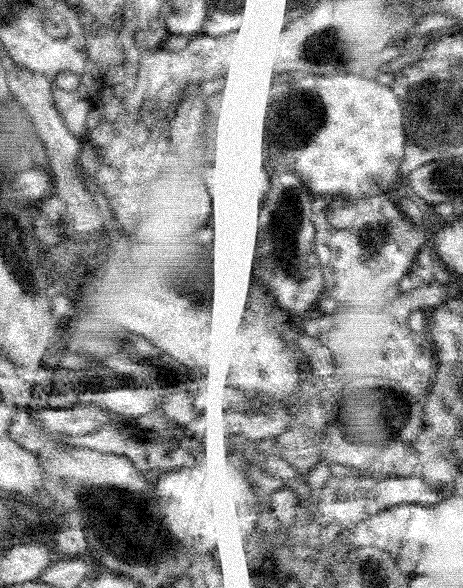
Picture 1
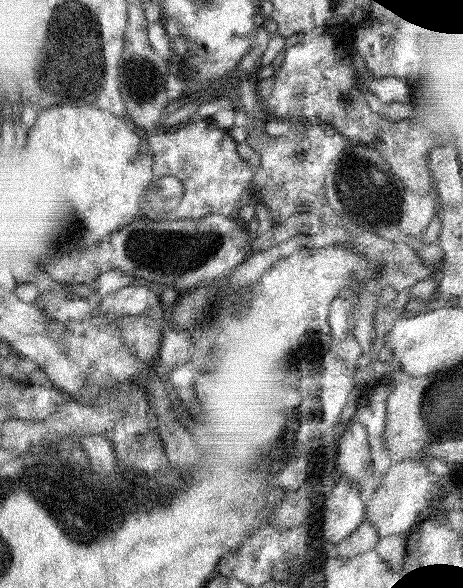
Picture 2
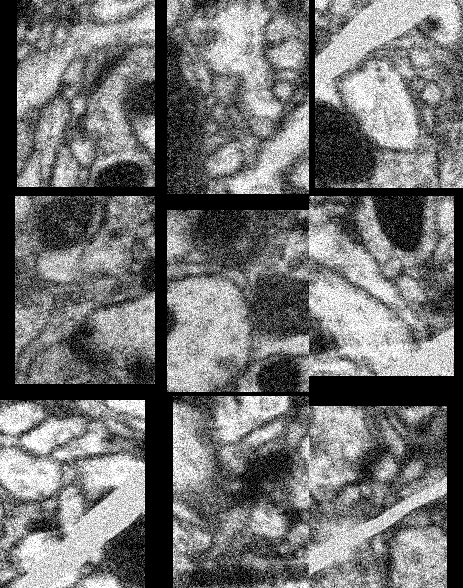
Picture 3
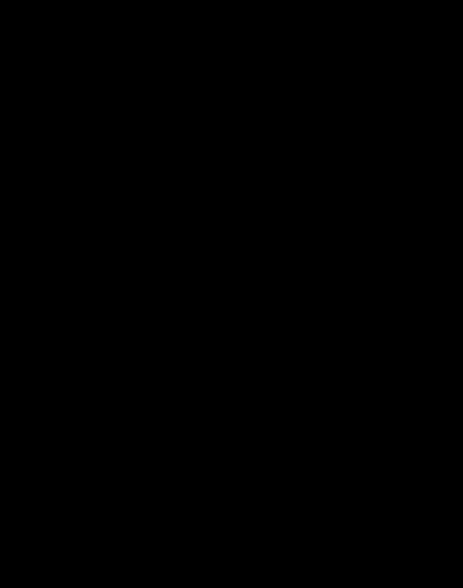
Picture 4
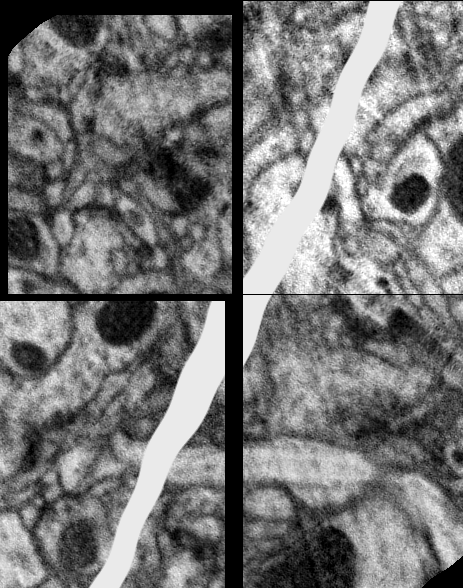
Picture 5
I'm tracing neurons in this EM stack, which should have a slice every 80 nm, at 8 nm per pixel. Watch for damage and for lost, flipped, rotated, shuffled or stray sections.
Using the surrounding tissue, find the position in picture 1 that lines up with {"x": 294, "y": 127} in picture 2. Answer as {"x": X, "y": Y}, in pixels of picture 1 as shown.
{"x": 421, "y": 343}

